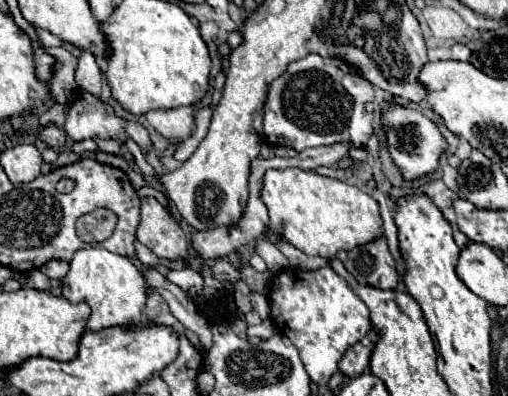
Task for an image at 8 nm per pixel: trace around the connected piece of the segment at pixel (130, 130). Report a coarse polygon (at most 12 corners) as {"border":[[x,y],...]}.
{"border":[[89,93],[71,105],[65,133],[73,141],[131,137],[151,143],[143,125],[119,119]]}

